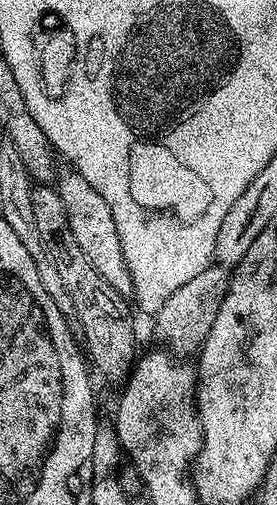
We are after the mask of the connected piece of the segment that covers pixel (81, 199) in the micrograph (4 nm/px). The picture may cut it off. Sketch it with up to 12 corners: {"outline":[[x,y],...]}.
{"outline":[[74,170],[57,191],[77,247],[127,298],[131,275],[109,202]]}

